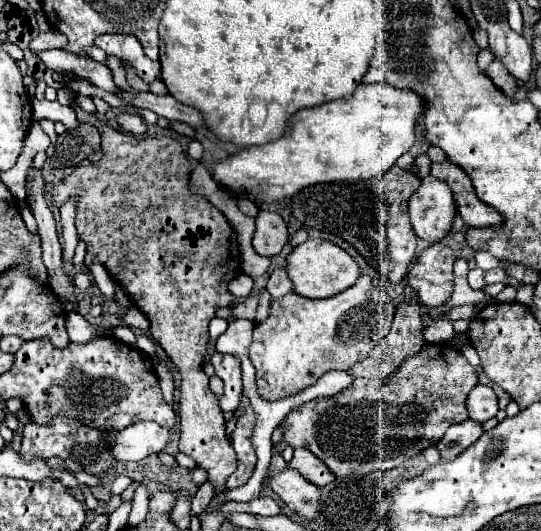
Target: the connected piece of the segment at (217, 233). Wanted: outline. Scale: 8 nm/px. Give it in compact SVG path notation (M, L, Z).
M72 105L78 113L78 119L98 125L102 131L102 149L104 157L98 163L82 161L80 167L72 171L52 193L54 205L62 205L72 195L78 195L78 213L76 227L80 239L88 245L84 263L90 265L94 257L106 267L110 277L128 291L132 303L150 319L150 333L156 343L168 353L174 365L180 369L180 451L196 459L196 465L208 473L208 481L214 487L214 493L226 493L226 479L236 471L238 459L234 455L232 443L226 439L224 415L218 407L218 399L208 389L208 375L202 371L202 361L208 343L208 321L216 315L218 307L232 305L234 297L228 291L228 283L222 281L226 271L236 271L240 257L232 253L236 247L236 233L226 221L226 217L204 197L190 193L190 161L182 145L172 137L134 137L124 135L110 125L104 125L94 115L82 111L78 105Z

